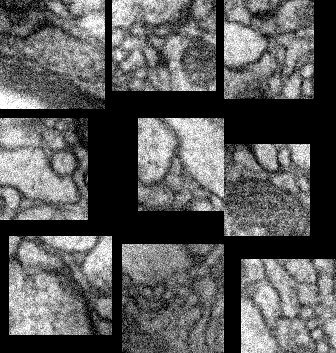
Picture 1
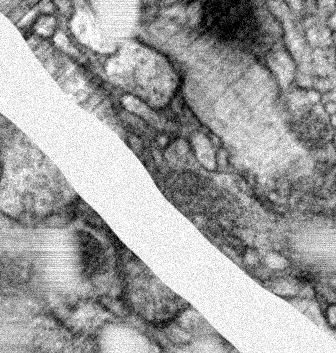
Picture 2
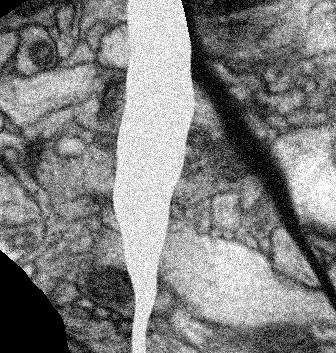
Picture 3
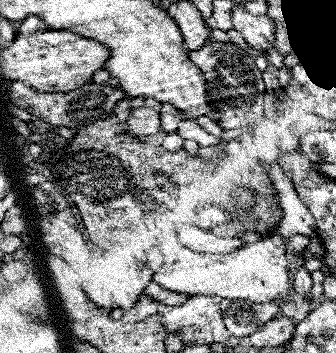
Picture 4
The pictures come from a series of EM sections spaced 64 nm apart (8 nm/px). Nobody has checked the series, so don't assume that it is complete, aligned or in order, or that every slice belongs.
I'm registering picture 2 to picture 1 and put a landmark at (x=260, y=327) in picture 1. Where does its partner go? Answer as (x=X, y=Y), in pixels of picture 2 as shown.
(x=274, y=98)

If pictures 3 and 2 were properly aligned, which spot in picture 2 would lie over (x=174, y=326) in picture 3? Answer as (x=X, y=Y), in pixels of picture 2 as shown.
(x=289, y=70)

